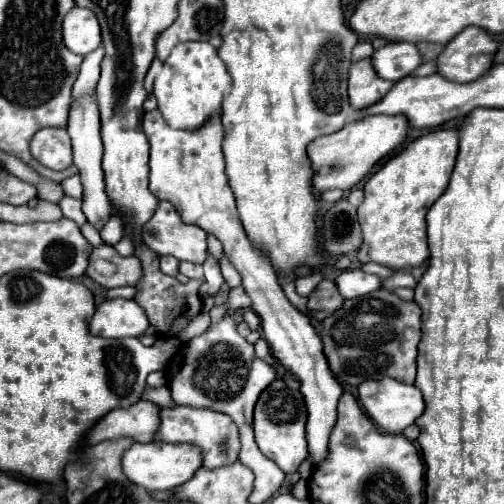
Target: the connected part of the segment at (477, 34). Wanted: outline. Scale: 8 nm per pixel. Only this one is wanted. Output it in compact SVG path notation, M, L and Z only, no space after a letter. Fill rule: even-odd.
M468 27L442 49L436 59L436 73L456 83L476 81L492 67L492 57L496 49L498 45L486 31L478 27Z

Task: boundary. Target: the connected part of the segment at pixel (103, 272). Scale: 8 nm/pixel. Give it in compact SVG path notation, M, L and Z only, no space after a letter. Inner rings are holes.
M98 245L90 253L90 265L86 275L100 283L106 289L136 285L142 273L142 265L138 257L120 257L114 247Z

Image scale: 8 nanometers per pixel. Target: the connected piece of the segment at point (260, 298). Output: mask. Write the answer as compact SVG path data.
M158 109L144 115L144 133L150 141L150 191L160 201L176 205L184 223L194 223L206 233L214 235L222 245L228 261L242 277L242 287L252 299L252 311L262 319L264 339L270 345L272 355L300 381L300 393L304 395L308 409L306 441L312 467L318 467L328 457L328 439L336 425L336 405L342 395L342 385L328 367L322 353L322 339L310 325L310 319L300 313L284 295L278 277L270 261L252 247L244 233L242 221L236 211L236 199L228 185L222 153L222 123L220 115L212 115L202 127L194 131L172 129Z

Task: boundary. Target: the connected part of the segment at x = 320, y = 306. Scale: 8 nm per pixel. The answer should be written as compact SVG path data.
M322 279L308 297L308 309L318 321L324 321L334 311L338 311L342 305L344 305L344 297L340 295L336 283L328 279Z

